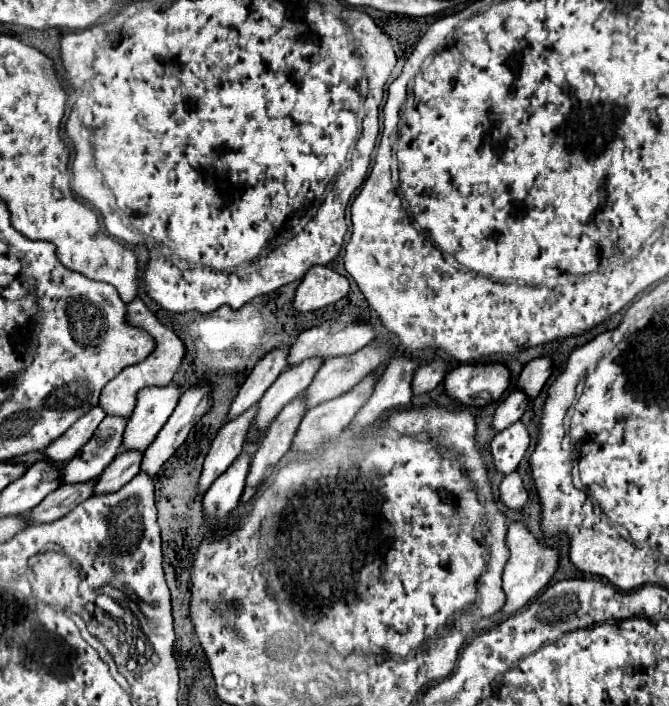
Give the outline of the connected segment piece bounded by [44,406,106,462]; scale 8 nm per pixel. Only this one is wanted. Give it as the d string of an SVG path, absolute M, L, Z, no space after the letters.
M100 406L92 408L92 412L88 412L88 416L82 416L76 424L72 424L72 428L68 432L64 432L64 436L60 436L58 440L54 440L44 454L52 460L52 462L68 462L72 456L76 456L76 452L88 442L88 438L96 432L98 424L104 418L104 410L100 410Z

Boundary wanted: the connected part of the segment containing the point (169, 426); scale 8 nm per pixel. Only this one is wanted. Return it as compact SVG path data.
M206 384L196 386L196 388L188 388L182 394L176 410L172 412L172 416L168 418L168 422L164 424L164 428L156 436L156 440L150 444L148 450L144 450L140 472L154 476L160 470L160 466L186 440L192 426L210 410L210 406L212 406L210 388Z

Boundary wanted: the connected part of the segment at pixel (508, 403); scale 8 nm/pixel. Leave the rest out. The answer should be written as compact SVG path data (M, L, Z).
M514 390L508 394L508 398L496 408L494 412L494 420L492 420L492 428L496 432L508 428L512 422L518 422L524 414L524 408L528 404L528 398L520 394L520 390Z

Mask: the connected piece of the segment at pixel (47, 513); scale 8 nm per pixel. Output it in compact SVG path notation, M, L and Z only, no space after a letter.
M94 480L88 484L62 484L60 488L56 488L56 492L48 494L36 508L24 514L28 526L48 524L66 516L70 510L74 510L78 504L92 496L92 488Z

